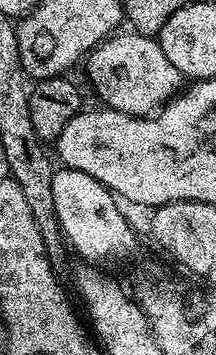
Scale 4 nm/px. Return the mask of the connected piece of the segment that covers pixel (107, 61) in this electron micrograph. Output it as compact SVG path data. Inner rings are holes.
M128 32L129 34L114 33L112 36L99 43L90 50L84 59L85 74L93 85L93 90L102 98L104 105L110 110L118 110L124 114L130 114L136 118L152 116L165 105L171 98L176 98L183 89L183 75L167 56L163 56L163 48L156 37L147 34Z

